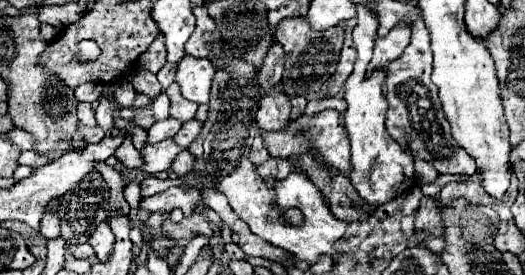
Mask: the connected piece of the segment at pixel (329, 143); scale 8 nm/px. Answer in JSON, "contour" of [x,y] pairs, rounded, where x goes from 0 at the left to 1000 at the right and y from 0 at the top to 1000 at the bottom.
{"contour":[[[621,396],[602,418],[571,418],[568,433],[552,440],[533,476],[499,476],[499,505],[510,535],[518,571],[560,571],[560,564],[606,564],[625,607],[644,615],[651,636],[667,636],[670,585],[667,585],[667,498],[655,455],[655,425],[640,396]]]}

